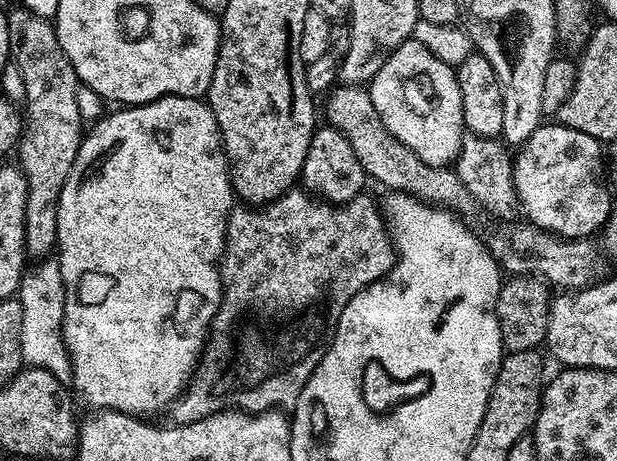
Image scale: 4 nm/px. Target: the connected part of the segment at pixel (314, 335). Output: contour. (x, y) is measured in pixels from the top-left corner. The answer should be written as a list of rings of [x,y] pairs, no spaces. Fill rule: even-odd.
[[[292,187],[282,193],[276,201],[269,201],[266,205],[252,207],[246,203],[239,203],[232,208],[227,220],[227,240],[223,243],[223,256],[219,265],[219,277],[223,280],[223,298],[219,309],[215,312],[211,328],[207,330],[207,340],[203,343],[202,352],[199,354],[199,362],[195,372],[191,374],[186,389],[170,402],[171,421],[177,425],[188,425],[194,421],[200,421],[206,417],[213,417],[218,413],[228,411],[242,411],[250,415],[265,413],[268,411],[287,411],[295,406],[305,383],[313,375],[319,360],[325,355],[325,351],[331,346],[335,337],[335,328],[341,319],[341,311],[362,289],[368,289],[375,281],[380,281],[397,260],[397,248],[393,240],[393,233],[385,220],[382,208],[375,206],[375,201],[368,195],[354,197],[352,201],[332,203],[322,200],[310,192],[299,187]]]

